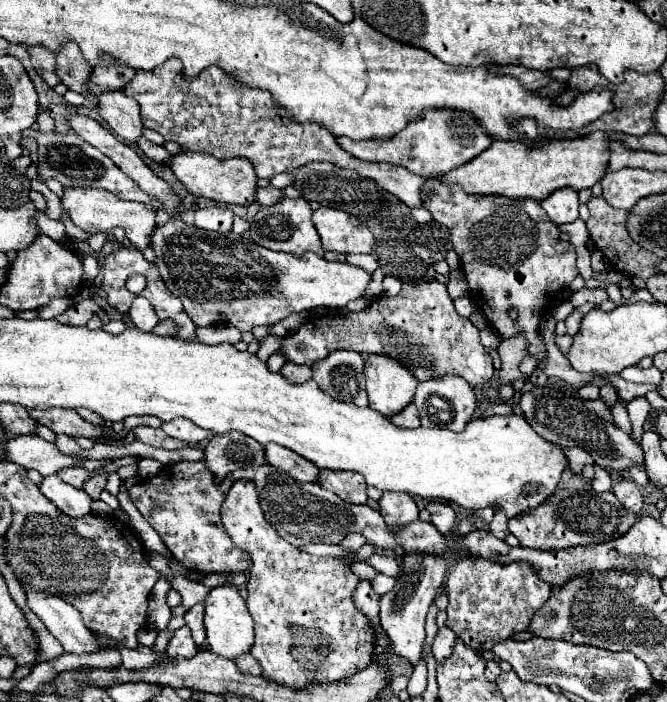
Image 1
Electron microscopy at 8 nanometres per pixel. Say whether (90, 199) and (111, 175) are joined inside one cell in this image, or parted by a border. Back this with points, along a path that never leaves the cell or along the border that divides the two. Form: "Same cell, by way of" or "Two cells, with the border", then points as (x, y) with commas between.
Two cells, with the border (64, 188), (106, 190), (107, 192), (118, 195), (118, 197), (121, 200), (142, 202), (149, 206), (149, 208), (152, 208), (156, 211)

